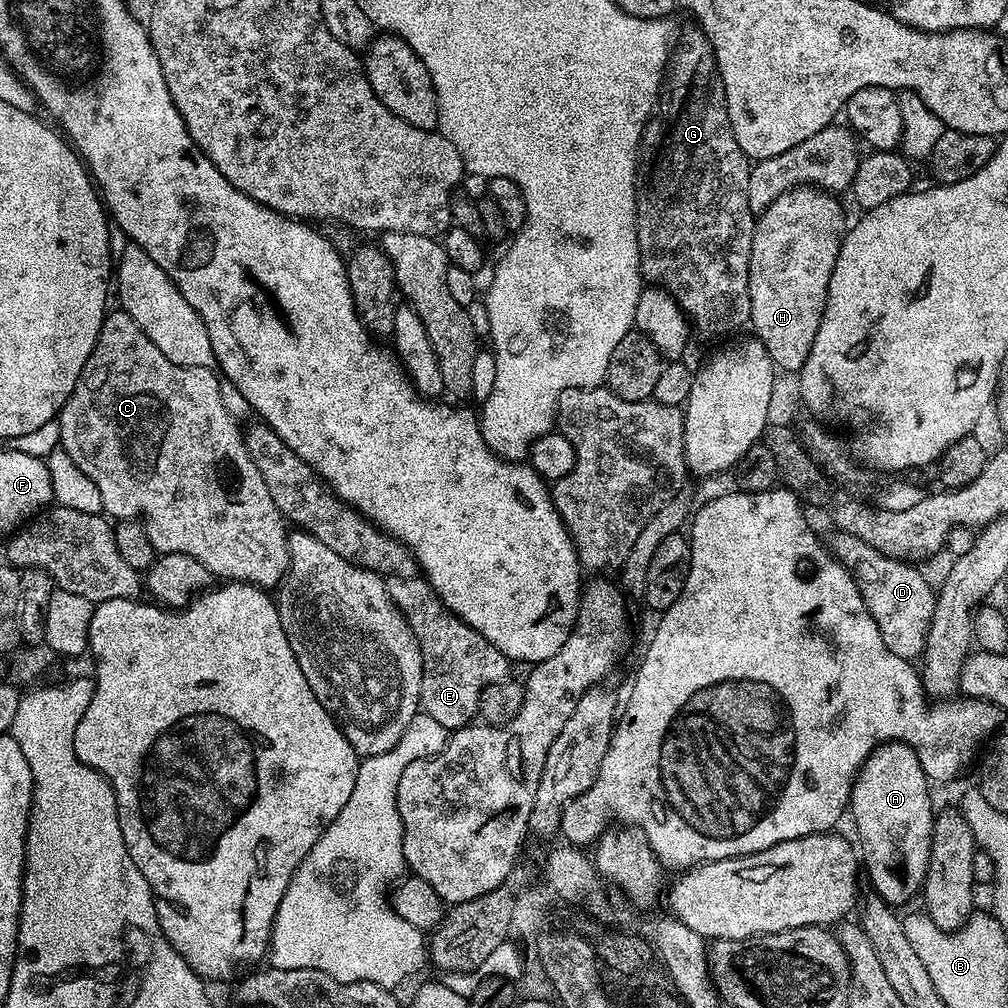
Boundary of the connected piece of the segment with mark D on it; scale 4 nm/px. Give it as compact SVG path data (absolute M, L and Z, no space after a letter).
M832 530L826 536L826 547L832 557L856 580L858 590L866 602L866 610L878 622L878 630L882 634L882 642L886 642L886 650L898 654L898 658L912 662L924 655L924 643L934 618L937 593L928 585L928 580L919 572L919 567L911 563L895 560L874 546L866 546L862 538L854 538L854 534L846 534Z

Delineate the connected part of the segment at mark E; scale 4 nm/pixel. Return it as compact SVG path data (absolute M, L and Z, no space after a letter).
M423 575L389 576L386 583L390 598L408 619L410 630L420 647L420 657L424 663L420 687L423 715L434 718L434 722L449 730L465 728L477 719L482 690L486 690L486 686L494 682L509 679L508 657L502 654L502 650L498 650L498 646L490 646L490 642L486 642L486 638L478 634L478 630L453 614L440 601Z

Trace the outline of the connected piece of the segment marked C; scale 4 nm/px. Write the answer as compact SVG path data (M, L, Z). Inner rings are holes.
M112 310L105 315L102 330L98 334L98 342L94 350L90 350L90 358L86 358L86 366L82 366L82 374L78 374L78 382L74 390L62 406L58 417L59 424L59 447L74 460L74 465L78 466L78 470L82 470L82 474L97 486L102 498L103 511L116 522L139 520L146 530L146 538L150 538L157 553L190 554L190 558L198 558L198 562L202 562L212 572L213 577L221 581L255 584L257 588L265 590L275 589L288 575L289 525L280 515L278 506L274 506L274 498L270 498L270 490L266 490L266 482L262 474L258 472L258 466L254 466L254 458L250 458L246 450L244 432L236 425L239 424L237 417L228 415L226 402L222 402L220 393L220 376L206 366L182 366L170 362L170 358L166 358L166 354L162 354L162 350L158 350L158 346L154 346L150 338L146 338L138 322L134 322L134 318L130 318L128 312ZM224 456L228 459L229 466L236 471L237 484L233 492L228 492L227 486L220 481L220 463L223 462Z

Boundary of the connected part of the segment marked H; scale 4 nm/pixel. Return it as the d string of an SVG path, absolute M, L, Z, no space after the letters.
M801 186L792 189L791 192L782 194L770 204L768 209L759 213L756 220L756 229L752 231L752 261L750 262L750 274L748 275L748 285L750 286L750 310L752 318L750 328L753 328L755 339L766 346L773 364L780 372L799 373L801 366L810 358L810 346L814 346L814 334L818 334L818 326L824 317L824 307L826 306L826 294L830 290L830 274L834 274L834 262L838 262L840 247L844 241L846 223L844 224L844 208L839 204L837 197L833 193L823 191L815 186Z

